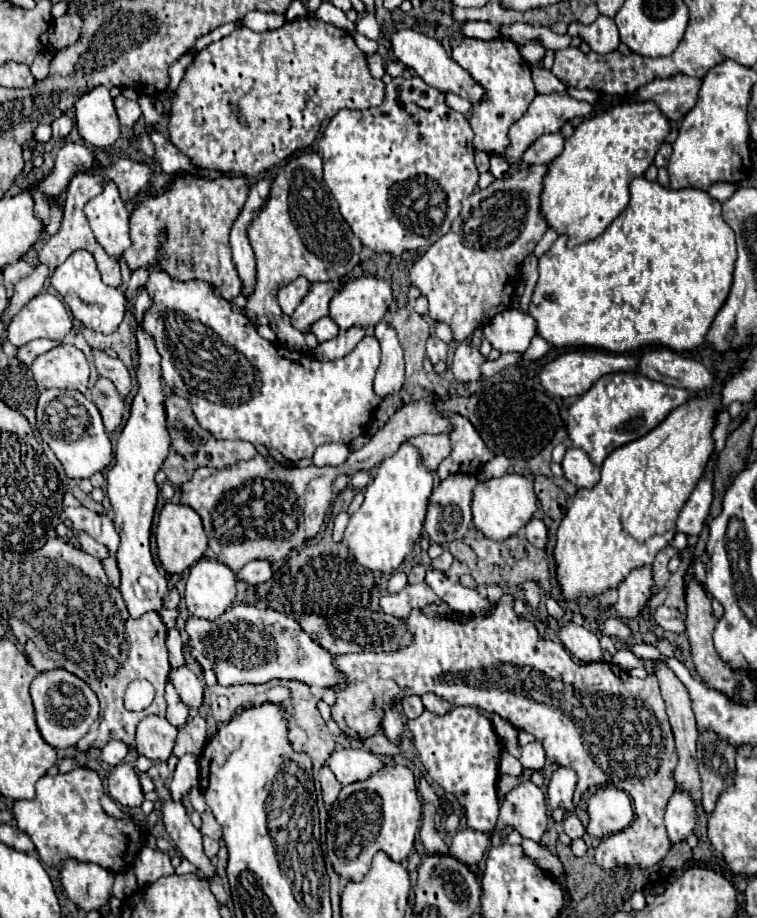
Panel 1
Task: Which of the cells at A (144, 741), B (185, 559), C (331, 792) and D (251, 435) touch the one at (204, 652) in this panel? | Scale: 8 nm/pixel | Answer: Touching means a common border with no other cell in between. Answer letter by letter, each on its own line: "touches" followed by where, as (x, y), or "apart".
A: apart
B: apart
C: apart
D: apart

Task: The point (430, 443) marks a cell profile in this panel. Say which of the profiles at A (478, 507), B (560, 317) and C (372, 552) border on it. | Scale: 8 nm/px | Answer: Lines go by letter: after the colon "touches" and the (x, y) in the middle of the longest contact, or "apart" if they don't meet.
A: apart
B: apart
C: touches (419, 456)

